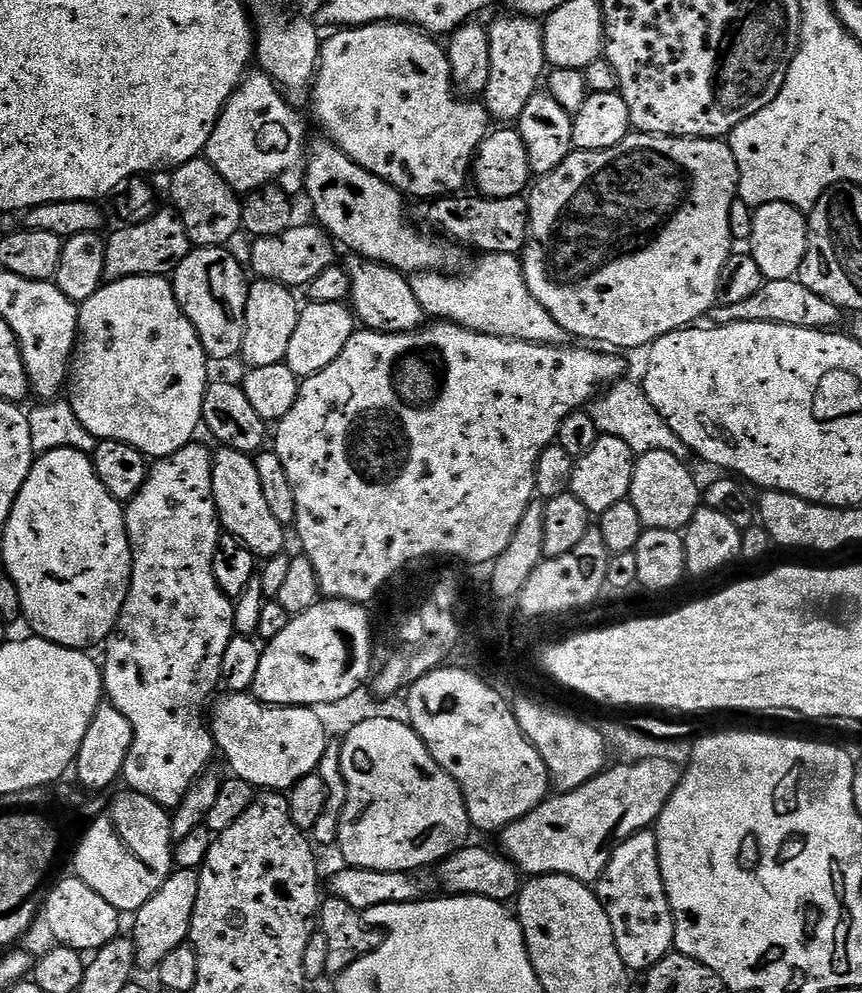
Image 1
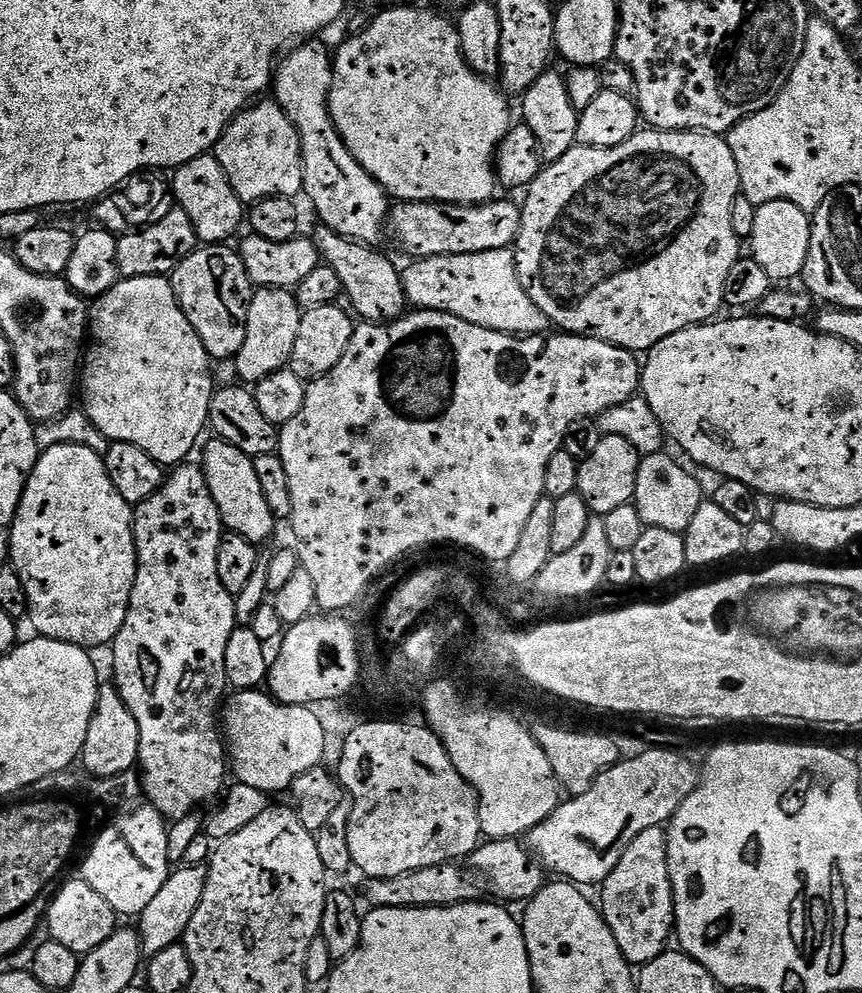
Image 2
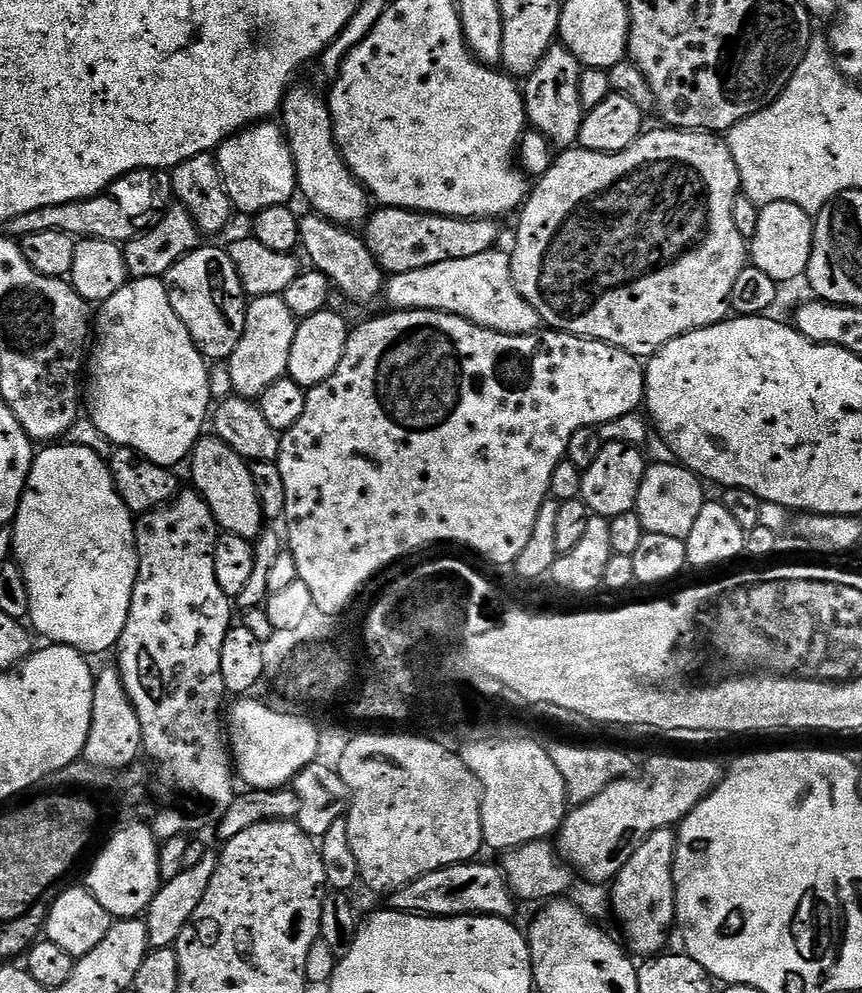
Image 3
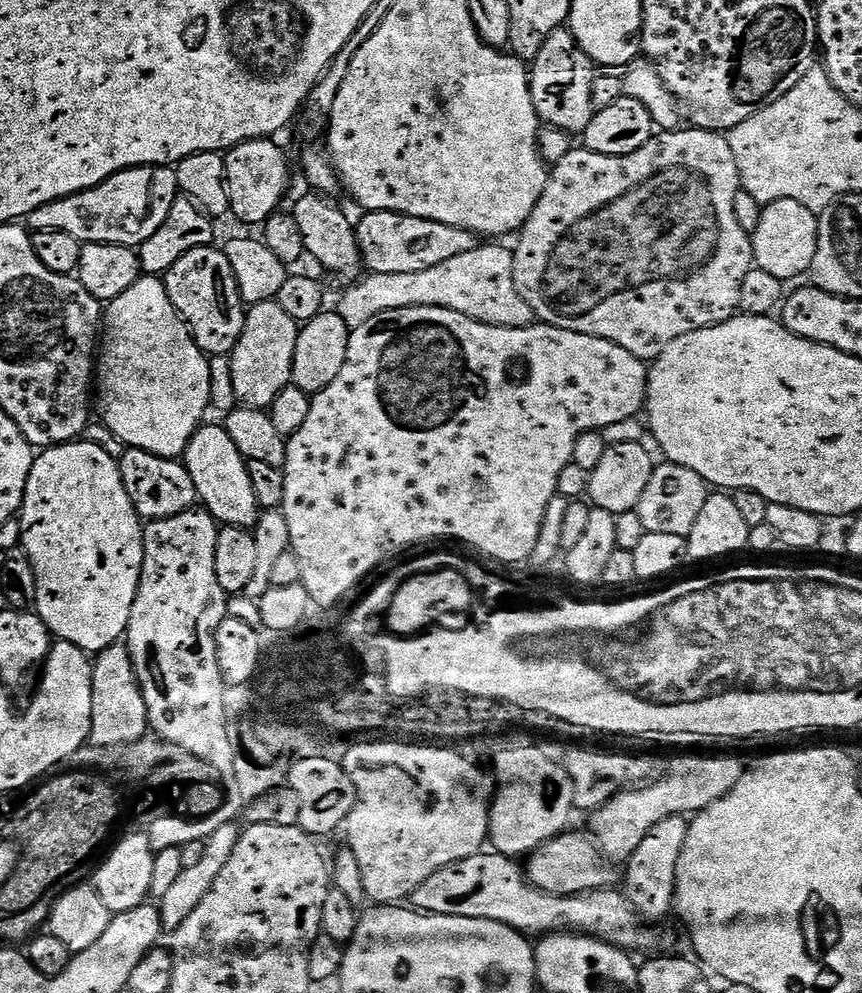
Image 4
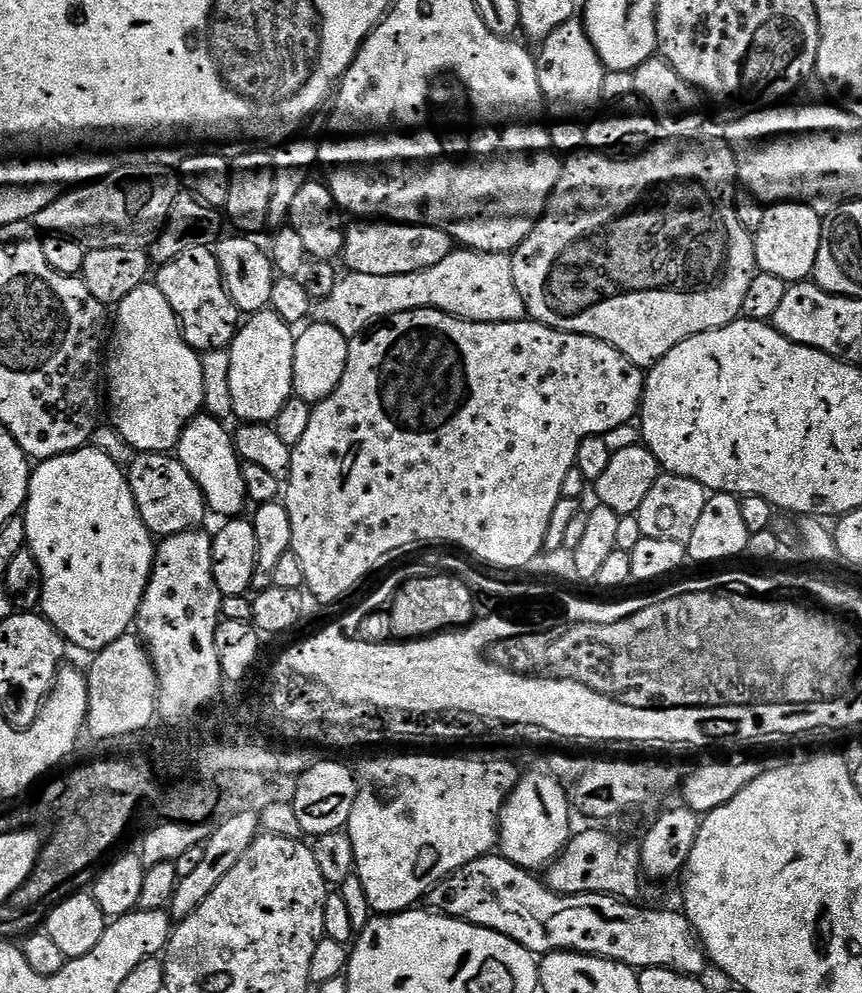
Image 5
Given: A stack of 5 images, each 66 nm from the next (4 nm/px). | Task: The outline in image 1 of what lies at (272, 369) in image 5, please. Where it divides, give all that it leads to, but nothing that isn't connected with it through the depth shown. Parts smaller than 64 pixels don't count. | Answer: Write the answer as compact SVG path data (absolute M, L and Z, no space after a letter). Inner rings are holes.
M256 278L249 283L242 349L242 360L245 360L248 368L274 366L284 360L290 338L294 334L294 326L298 326L302 311L301 305L296 305L296 296L293 289L273 280Z

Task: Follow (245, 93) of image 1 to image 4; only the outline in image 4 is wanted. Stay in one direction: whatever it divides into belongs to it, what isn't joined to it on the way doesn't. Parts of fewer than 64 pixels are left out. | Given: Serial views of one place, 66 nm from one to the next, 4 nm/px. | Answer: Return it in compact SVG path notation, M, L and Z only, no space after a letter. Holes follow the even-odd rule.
M272 138L246 140L228 149L224 156L224 181L231 215L244 224L263 226L281 207L280 199L288 188L288 160Z

